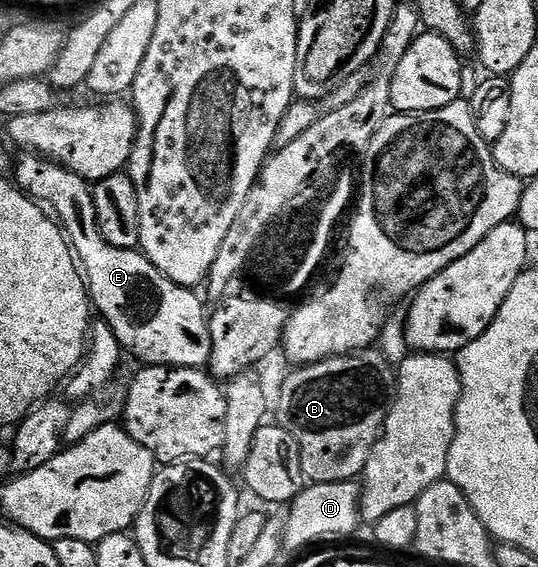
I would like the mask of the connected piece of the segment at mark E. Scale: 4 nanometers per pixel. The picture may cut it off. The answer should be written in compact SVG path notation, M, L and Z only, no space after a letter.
M22 156L22 159L17 159L16 174L18 170L18 178L16 177L16 185L27 198L34 199L43 210L49 212L56 219L59 226L62 228L63 234L66 236L67 242L70 244L70 249L74 251L75 259L85 277L86 285L90 300L95 311L100 313L101 321L106 322L112 328L112 332L116 332L116 340L121 344L123 351L127 355L135 354L136 357L142 361L146 366L172 366L184 368L192 368L193 370L205 367L209 363L212 356L212 332L210 331L210 314L206 306L197 298L193 289L185 286L177 286L172 280L165 278L158 269L155 268L151 262L148 261L146 255L142 253L141 249L125 250L124 248L112 248L112 244L108 244L104 240L104 236L100 236L100 228L96 224L96 204L94 203L94 192L91 183L85 182L80 176L76 176L76 172L72 172L68 168L64 168L58 162L51 162L50 159L41 156Z

